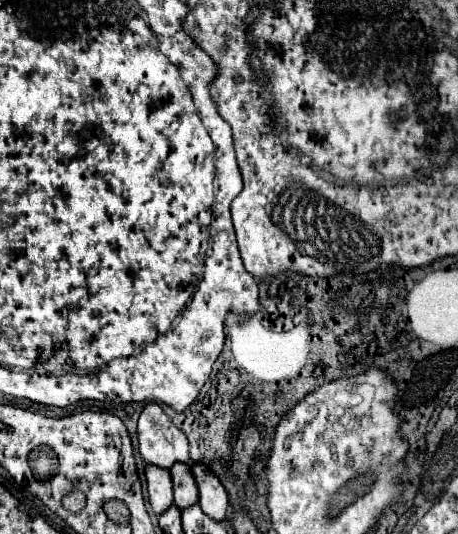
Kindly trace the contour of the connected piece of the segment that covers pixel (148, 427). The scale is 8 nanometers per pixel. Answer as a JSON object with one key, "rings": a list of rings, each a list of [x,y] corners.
{"rings":[[[147,403],[137,425],[139,453],[145,463],[171,467],[177,461],[189,461],[189,441],[165,415],[157,403]]]}

